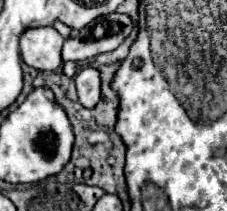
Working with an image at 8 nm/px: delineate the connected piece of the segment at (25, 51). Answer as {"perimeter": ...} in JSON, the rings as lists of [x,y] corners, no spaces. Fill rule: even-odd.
{"perimeter":[[[54,27],[28,29],[20,37],[20,55],[26,65],[38,71],[56,71],[62,65],[62,43],[64,39]]]}

